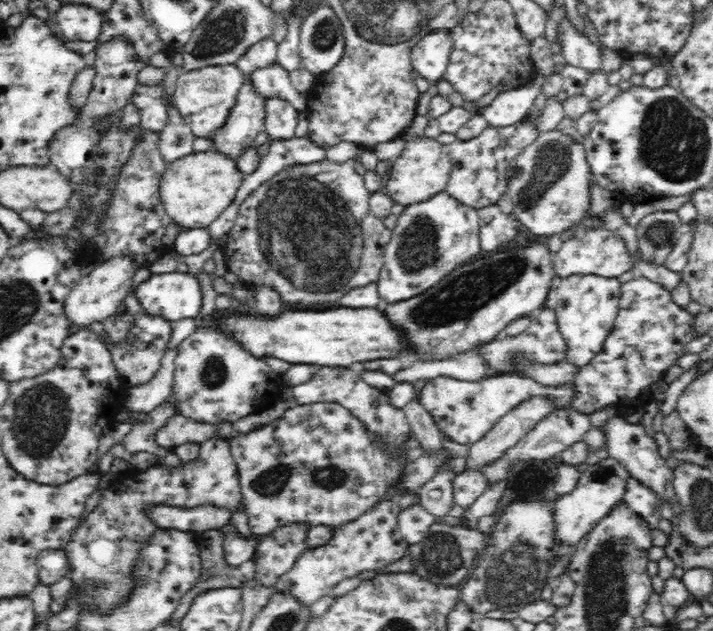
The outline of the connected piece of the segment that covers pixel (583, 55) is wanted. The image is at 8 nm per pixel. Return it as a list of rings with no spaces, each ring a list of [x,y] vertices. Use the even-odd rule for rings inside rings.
[[[567,13],[560,18],[556,26],[556,41],[560,44],[560,53],[566,59],[567,64],[580,66],[590,72],[605,69],[607,65],[600,58],[599,48],[590,42],[566,15]]]

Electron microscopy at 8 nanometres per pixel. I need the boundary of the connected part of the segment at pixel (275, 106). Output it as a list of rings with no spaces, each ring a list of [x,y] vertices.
[[[278,98],[265,102],[266,116],[264,130],[272,141],[280,142],[295,138],[299,110],[292,104]]]

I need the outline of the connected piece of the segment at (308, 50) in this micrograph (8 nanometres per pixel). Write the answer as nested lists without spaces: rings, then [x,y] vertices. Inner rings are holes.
[[[322,4],[302,19],[299,42],[305,69],[313,75],[332,71],[346,51],[344,28],[331,7]]]

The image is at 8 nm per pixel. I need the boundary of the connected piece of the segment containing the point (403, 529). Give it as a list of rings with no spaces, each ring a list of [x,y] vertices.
[[[419,503],[402,508],[397,515],[398,530],[409,545],[423,540],[429,526],[435,522],[436,518]]]

